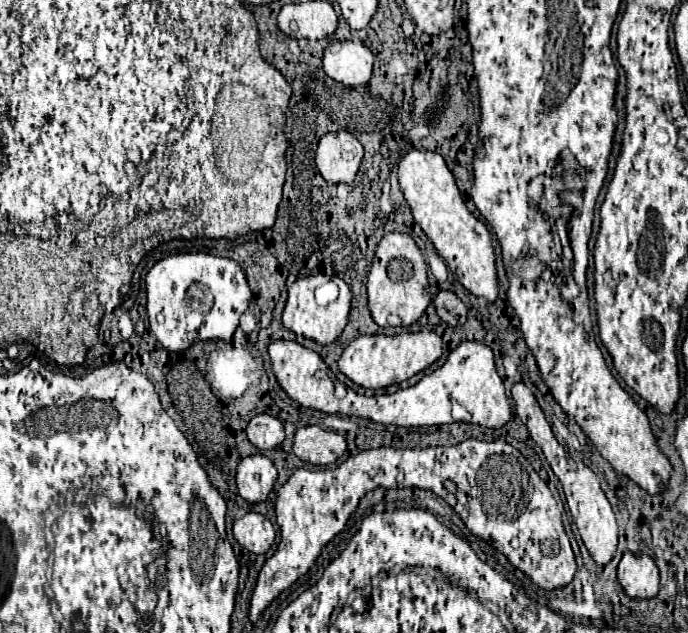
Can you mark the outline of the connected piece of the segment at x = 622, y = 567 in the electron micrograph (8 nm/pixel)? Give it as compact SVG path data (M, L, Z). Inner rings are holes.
M626 551L618 563L618 581L628 597L652 599L658 593L658 567L646 553Z

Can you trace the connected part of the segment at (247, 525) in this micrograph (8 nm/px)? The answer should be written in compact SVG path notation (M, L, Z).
M254 511L234 521L234 539L252 553L266 553L274 543L272 523Z

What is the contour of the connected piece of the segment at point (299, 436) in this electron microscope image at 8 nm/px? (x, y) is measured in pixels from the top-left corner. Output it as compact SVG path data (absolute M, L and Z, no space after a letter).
M306 425L296 431L294 453L312 465L334 463L346 451L346 439L336 431L324 431L318 425Z

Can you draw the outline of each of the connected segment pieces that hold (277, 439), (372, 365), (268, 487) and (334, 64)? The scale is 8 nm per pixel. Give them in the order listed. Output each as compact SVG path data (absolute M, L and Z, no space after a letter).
M256 415L246 427L248 439L258 449L274 449L284 441L284 425L272 415Z
M434 331L404 333L404 335L364 335L356 337L340 355L338 369L356 385L366 389L380 389L392 383L402 383L412 375L428 369L442 355L442 339Z
M250 455L244 457L238 465L236 473L236 485L242 499L248 503L260 503L268 499L268 493L272 491L276 483L276 467L274 463L264 455Z
M334 41L324 51L322 67L328 77L348 87L368 83L372 75L374 55L360 41Z

